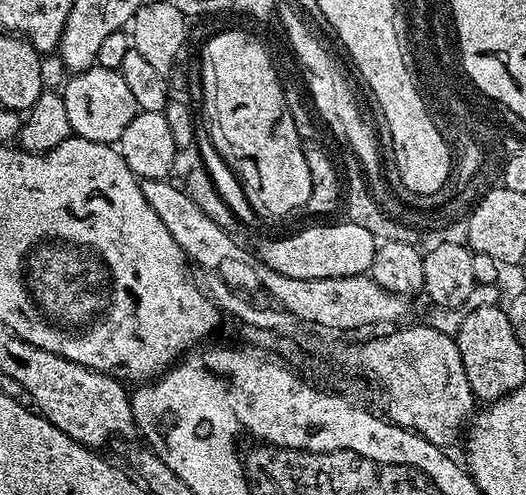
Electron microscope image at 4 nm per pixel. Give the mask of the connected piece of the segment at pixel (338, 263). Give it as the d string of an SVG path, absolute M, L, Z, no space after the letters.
M353 221L346 223L316 223L313 227L304 227L293 235L284 235L281 239L264 239L260 243L258 257L261 262L272 267L283 275L313 279L330 275L358 275L367 272L372 266L372 258L376 252L377 236L370 228Z

